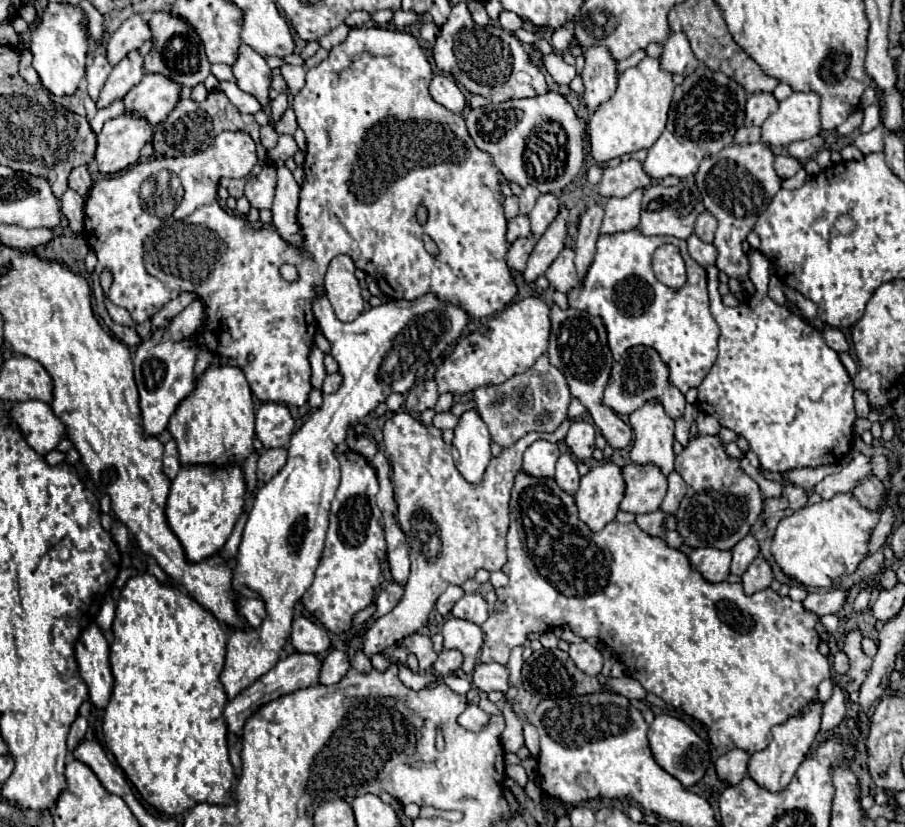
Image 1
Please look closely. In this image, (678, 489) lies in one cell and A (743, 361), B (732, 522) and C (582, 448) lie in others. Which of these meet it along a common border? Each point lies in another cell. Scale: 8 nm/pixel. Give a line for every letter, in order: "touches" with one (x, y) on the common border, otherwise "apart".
A: apart
B: touches (686, 489)
C: apart

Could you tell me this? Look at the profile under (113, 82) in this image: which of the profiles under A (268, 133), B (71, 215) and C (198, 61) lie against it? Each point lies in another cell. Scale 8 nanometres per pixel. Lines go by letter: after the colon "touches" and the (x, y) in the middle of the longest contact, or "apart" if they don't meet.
A: apart
B: apart
C: touches (143, 65)

